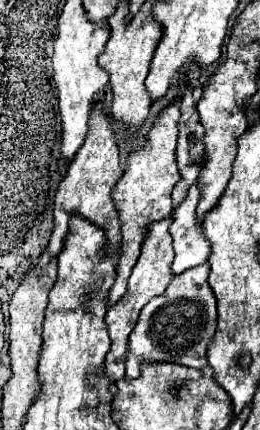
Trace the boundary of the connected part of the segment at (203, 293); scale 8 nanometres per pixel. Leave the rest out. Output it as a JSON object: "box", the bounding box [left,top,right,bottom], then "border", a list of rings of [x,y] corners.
{"box":[126,264,216,378],"border":[[[208,264],[188,268],[172,278],[166,292],[152,298],[140,312],[138,324],[130,334],[126,376],[138,378],[144,362],[172,362],[202,370],[206,366],[208,344],[216,332],[216,298],[206,282]]]}

